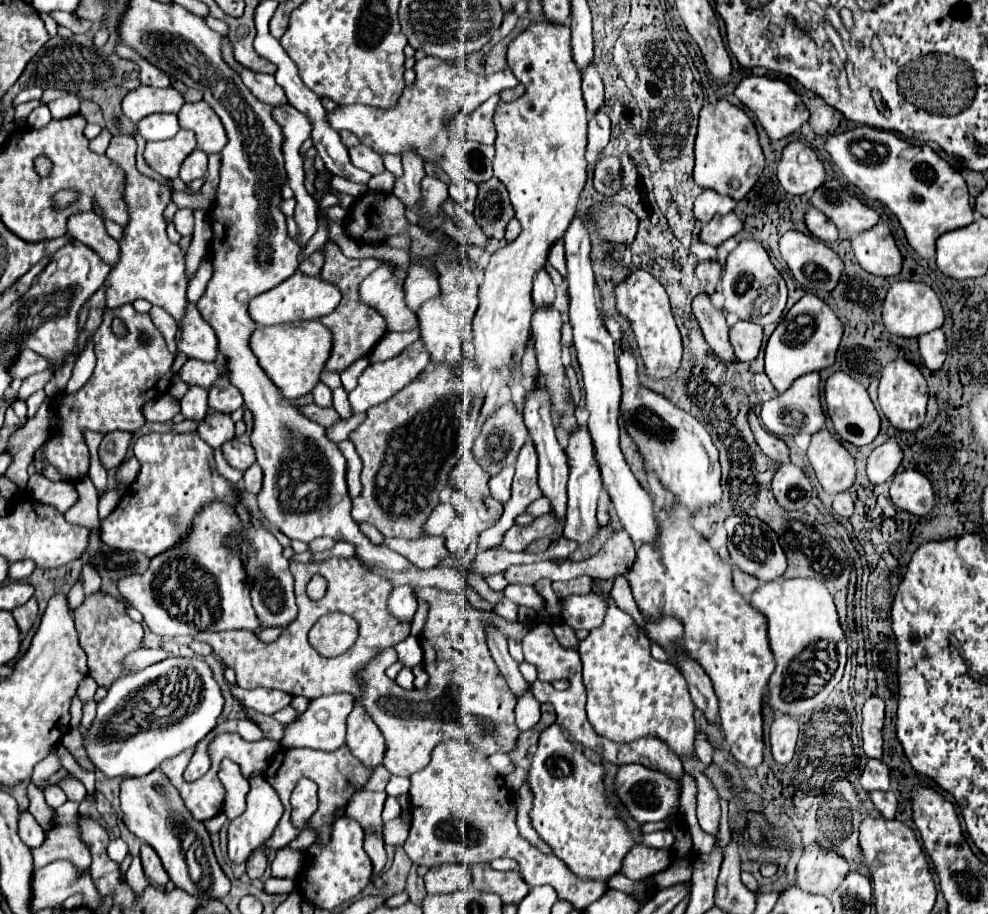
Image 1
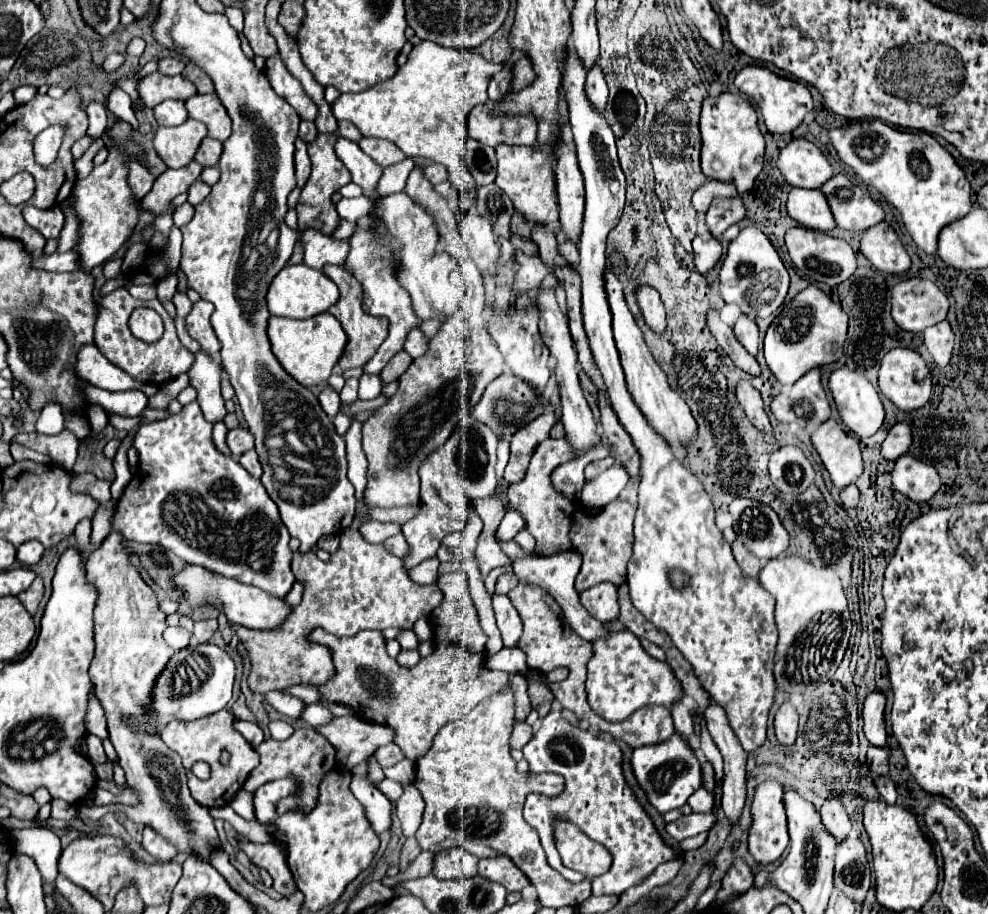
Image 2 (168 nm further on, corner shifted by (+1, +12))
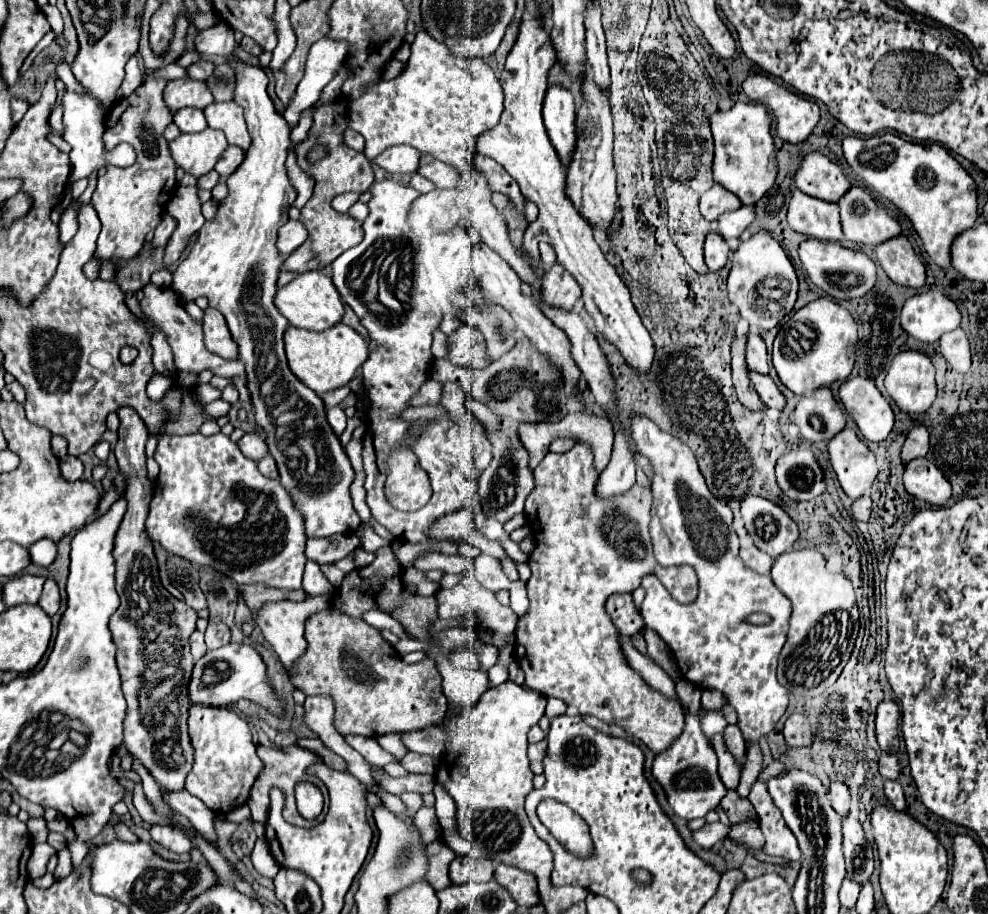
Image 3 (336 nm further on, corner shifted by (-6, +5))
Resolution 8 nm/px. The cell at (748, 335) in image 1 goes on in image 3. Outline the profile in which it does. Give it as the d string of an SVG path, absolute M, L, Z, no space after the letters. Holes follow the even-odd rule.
M748 334L746 344L746 362L748 368L754 372L768 374L768 358L766 358L766 344L758 334Z

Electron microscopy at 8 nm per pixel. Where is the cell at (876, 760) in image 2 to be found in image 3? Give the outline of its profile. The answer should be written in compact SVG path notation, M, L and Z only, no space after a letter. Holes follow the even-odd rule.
M882 754L880 762L878 762L878 770L880 776L886 780L896 780L900 774L900 766L898 766L898 758L894 754Z

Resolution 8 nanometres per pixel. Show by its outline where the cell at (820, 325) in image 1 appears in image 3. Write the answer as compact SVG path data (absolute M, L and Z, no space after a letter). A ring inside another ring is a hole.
M818 298L790 316L774 340L772 364L780 382L794 394L808 394L836 380L846 380L856 358L856 322L846 308L830 298Z

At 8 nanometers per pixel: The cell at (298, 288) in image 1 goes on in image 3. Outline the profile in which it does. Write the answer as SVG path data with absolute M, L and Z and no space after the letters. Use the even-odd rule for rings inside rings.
M310 270L310 272L298 274L292 282L288 282L276 292L274 304L280 310L280 314L288 318L292 326L304 328L304 330L326 330L338 324L344 314L344 306L336 286L332 284L332 278L326 276L322 270Z

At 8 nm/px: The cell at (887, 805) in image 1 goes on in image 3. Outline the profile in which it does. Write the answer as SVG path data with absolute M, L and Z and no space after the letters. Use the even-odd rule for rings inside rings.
M886 780L884 782L884 794L888 798L888 802L896 808L896 810L904 810L904 792L902 792L902 786L900 782L892 782L892 780Z

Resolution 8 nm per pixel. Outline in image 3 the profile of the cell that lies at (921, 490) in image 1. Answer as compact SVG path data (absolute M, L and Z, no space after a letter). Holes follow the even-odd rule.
M916 458L906 466L904 488L916 500L932 506L944 506L950 498L950 482L928 458Z

